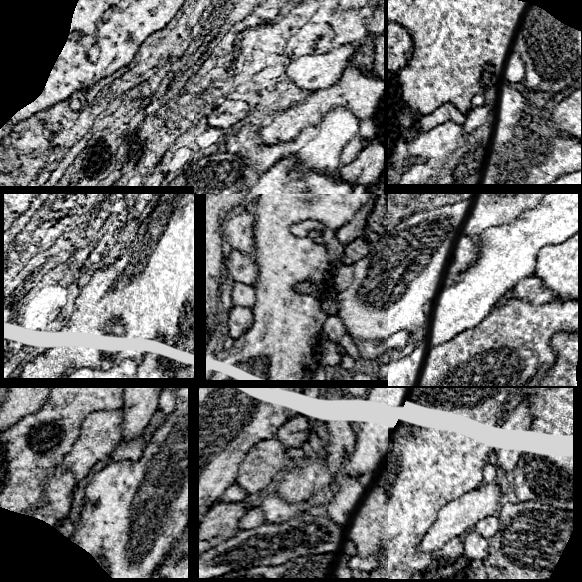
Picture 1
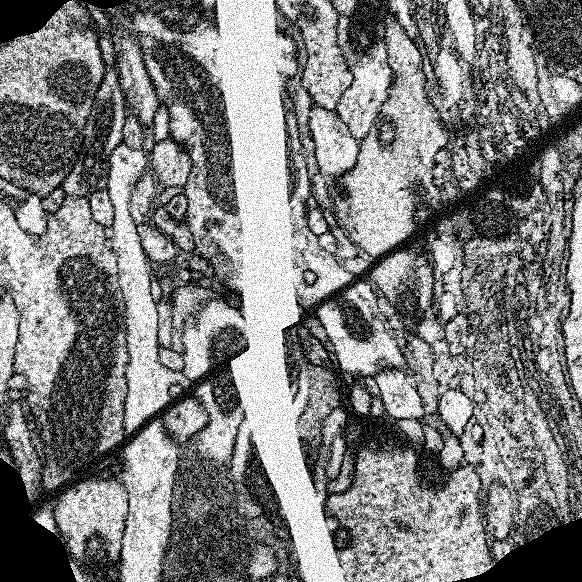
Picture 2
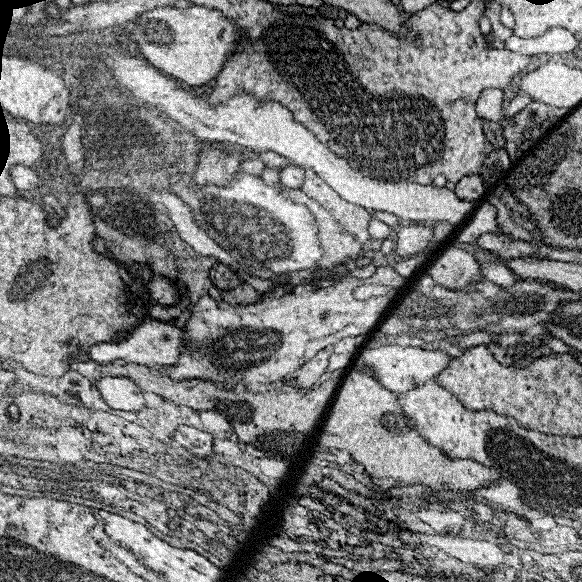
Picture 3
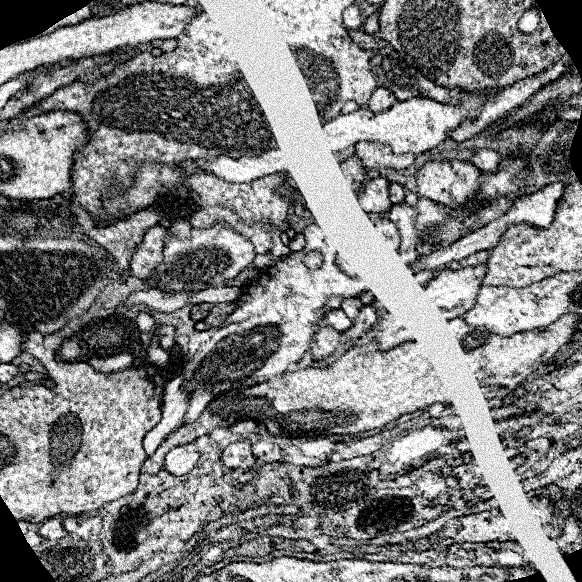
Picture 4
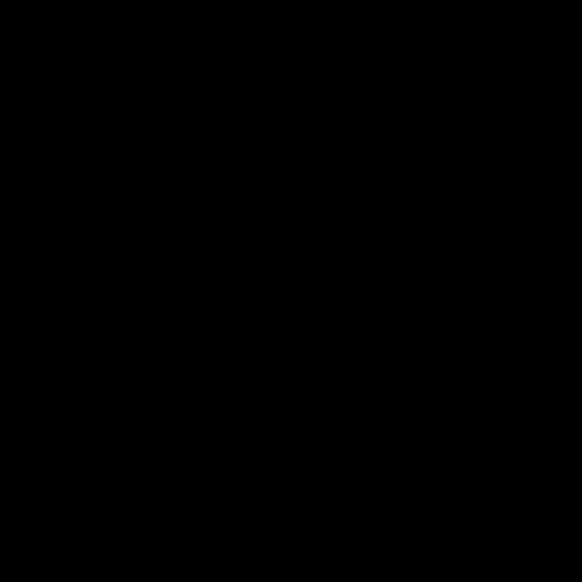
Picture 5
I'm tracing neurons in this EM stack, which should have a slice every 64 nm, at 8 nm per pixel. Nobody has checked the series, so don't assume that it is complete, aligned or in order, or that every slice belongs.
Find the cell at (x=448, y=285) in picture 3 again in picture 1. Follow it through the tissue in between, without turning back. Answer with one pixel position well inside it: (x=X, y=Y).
(x=264, y=461)

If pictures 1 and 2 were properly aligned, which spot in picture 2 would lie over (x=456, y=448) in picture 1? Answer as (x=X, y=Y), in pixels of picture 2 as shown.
(x=46, y=363)

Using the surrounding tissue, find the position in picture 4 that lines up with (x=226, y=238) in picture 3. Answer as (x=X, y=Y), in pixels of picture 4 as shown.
(x=188, y=283)

